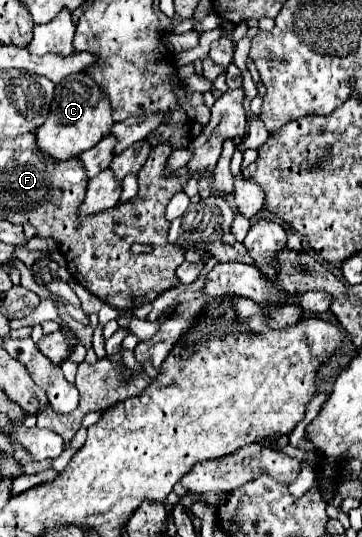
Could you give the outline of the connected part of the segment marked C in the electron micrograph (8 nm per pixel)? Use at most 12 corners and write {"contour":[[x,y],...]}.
{"contour":[[85,72],[55,86],[37,130],[43,154],[67,160],[115,120]]}

